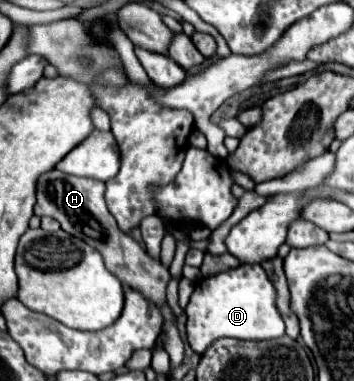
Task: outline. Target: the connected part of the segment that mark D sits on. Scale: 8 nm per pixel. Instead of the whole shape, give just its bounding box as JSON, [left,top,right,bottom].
[185,263,285,355]

